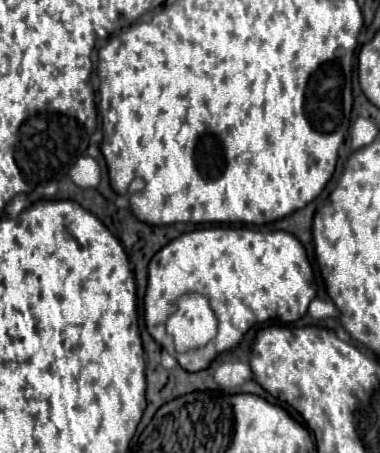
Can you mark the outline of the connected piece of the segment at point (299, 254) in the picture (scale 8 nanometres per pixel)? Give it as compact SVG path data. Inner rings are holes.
M247 227L197 229L173 239L151 259L145 293L145 325L151 337L171 353L185 371L197 373L207 369L221 353L239 347L251 325L287 325L299 321L307 315L315 295L313 269L303 245L291 233L261 233ZM189 291L203 293L211 299L211 307L219 319L219 333L205 347L181 355L173 349L173 341L165 333L165 319L175 311L173 301Z

